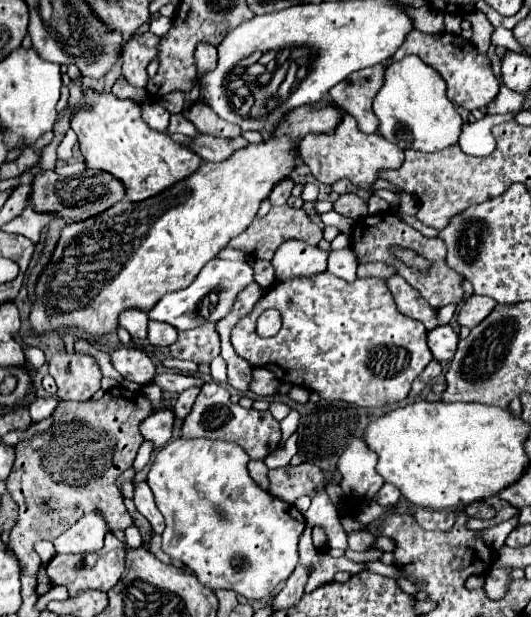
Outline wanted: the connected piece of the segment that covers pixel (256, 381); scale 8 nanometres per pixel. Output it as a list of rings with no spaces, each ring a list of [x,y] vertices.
[[[252,368],[252,382],[250,382],[250,392],[256,396],[272,396],[278,390],[278,380],[276,376],[266,370],[266,368]]]

